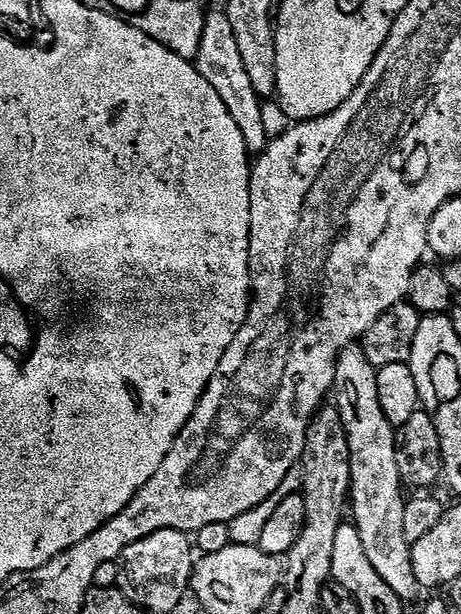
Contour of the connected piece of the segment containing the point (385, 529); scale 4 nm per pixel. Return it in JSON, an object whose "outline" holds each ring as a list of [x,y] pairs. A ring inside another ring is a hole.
{"outline":[[[378,439],[378,443],[374,443],[374,447],[366,447],[366,451],[358,455],[358,459],[352,456],[349,502],[352,504],[352,511],[354,507],[353,526],[357,527],[358,535],[365,544],[366,551],[371,555],[375,567],[399,595],[409,597],[409,595],[419,594],[420,588],[412,569],[410,556],[412,545],[405,539],[404,513],[407,500],[402,499],[404,484],[398,475],[398,455],[399,451],[390,451],[390,439]]]}

